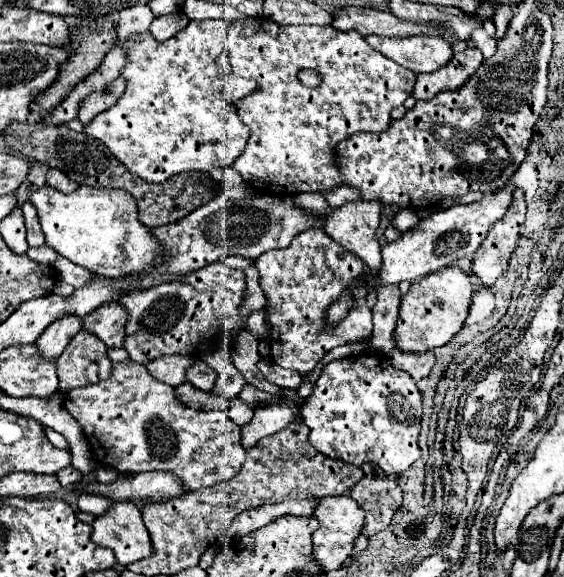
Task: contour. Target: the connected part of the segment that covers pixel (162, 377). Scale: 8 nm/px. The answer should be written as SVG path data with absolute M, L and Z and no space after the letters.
M166 355L164 359L158 359L156 363L148 363L146 369L150 375L170 387L176 387L184 383L184 371L192 359L190 357L180 357L180 355Z

